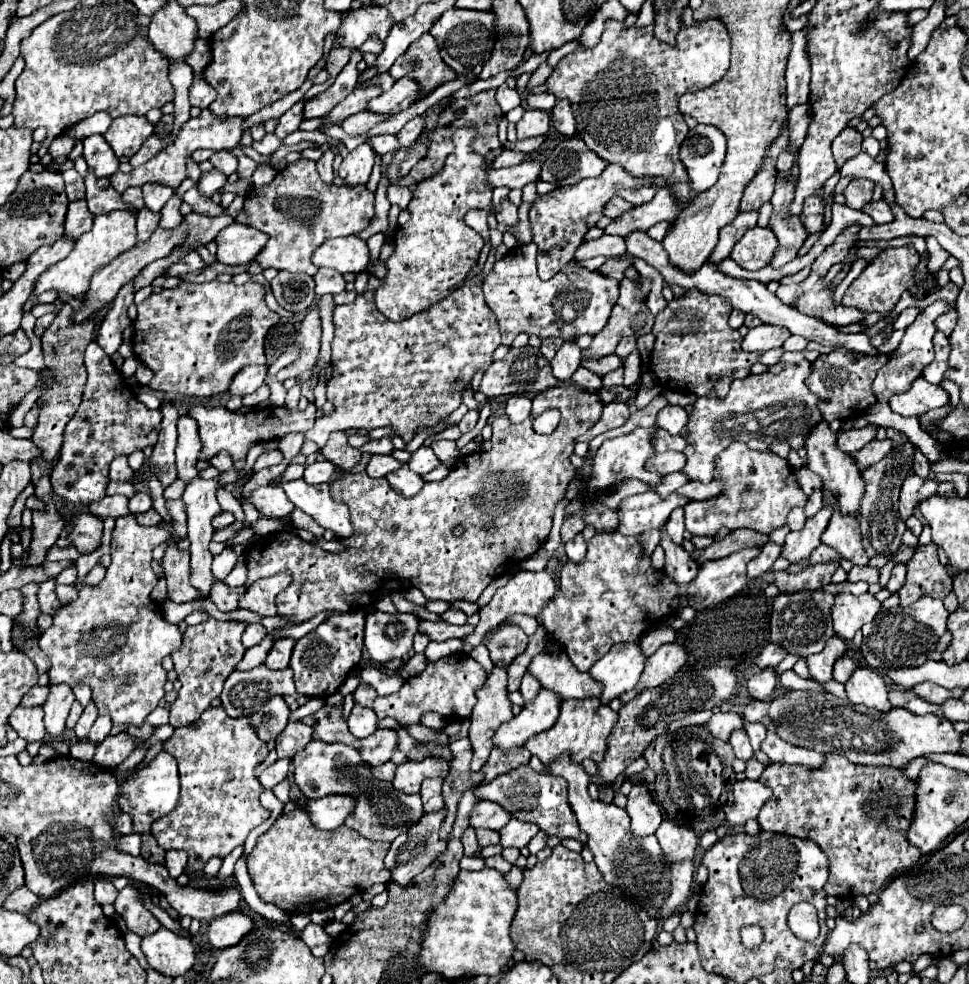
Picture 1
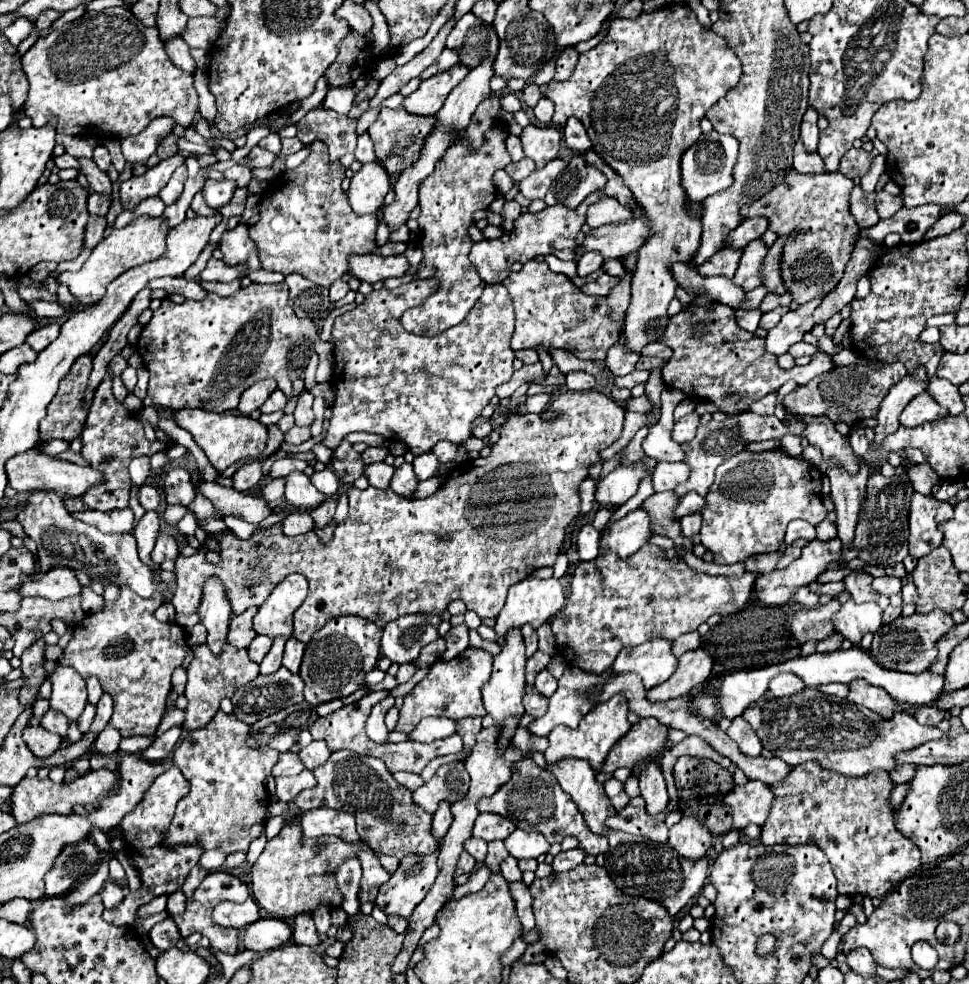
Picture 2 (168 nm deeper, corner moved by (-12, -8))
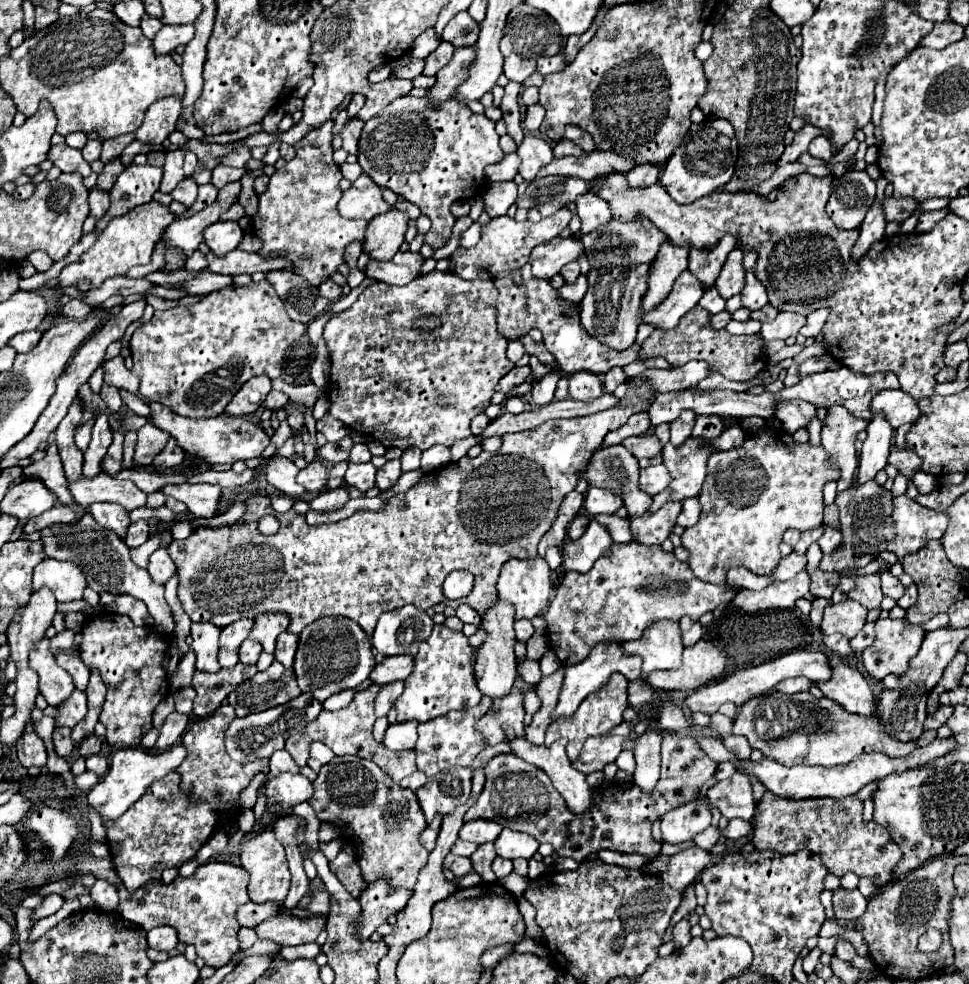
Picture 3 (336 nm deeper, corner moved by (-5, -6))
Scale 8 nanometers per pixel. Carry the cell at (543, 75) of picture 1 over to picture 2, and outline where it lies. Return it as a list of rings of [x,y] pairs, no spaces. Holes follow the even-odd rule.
[[[575,46],[571,48],[565,48],[559,58],[557,58],[557,72],[555,72],[555,80],[567,80],[571,76],[571,72],[575,70],[575,64],[577,64],[577,58],[579,58],[579,52]]]

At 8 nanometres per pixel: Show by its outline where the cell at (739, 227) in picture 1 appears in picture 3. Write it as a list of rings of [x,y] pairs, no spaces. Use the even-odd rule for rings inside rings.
[[[684,270],[676,282],[672,292],[668,294],[668,298],[652,312],[648,314],[648,318],[644,318],[646,324],[654,324],[658,328],[672,328],[680,322],[680,318],[690,312],[698,300],[702,298],[702,294],[706,292],[706,286],[690,272]]]

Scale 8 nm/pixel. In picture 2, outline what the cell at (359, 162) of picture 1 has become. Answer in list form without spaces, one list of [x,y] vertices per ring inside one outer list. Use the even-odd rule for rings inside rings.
[[[371,162],[363,164],[363,168],[351,178],[347,198],[355,214],[375,214],[383,206],[383,200],[389,190],[391,184],[385,168],[381,168],[379,162]]]

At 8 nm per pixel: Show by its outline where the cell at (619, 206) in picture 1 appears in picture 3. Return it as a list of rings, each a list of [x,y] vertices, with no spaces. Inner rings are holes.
[[[582,194],[576,198],[578,216],[582,220],[582,234],[588,234],[592,230],[598,230],[602,224],[608,224],[612,220],[612,212],[608,202],[604,202],[600,196],[594,194]]]

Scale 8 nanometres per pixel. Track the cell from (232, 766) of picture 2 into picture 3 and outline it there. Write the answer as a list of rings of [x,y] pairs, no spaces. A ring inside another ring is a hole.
[[[222,704],[208,718],[194,722],[180,740],[180,744],[188,750],[188,758],[184,758],[184,762],[176,768],[176,772],[182,778],[180,790],[188,798],[188,804],[190,806],[208,804],[210,810],[216,812],[222,824],[236,824],[238,814],[242,814],[242,806],[240,806],[242,790],[270,762],[270,758],[260,758],[244,764],[228,756],[228,752],[224,750],[224,740],[226,740],[226,730],[234,718],[236,718],[234,708],[230,704]]]

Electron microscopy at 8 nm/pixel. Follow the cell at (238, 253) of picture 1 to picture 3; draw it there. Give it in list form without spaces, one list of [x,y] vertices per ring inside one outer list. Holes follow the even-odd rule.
[[[216,222],[204,230],[204,242],[216,256],[226,256],[236,250],[244,232],[238,222]]]

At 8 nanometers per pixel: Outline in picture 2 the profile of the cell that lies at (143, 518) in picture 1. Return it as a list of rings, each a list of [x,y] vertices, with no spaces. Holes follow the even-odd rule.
[[[159,534],[157,544],[155,544],[153,552],[151,552],[153,564],[161,566],[161,562],[165,562],[165,560],[173,560],[175,562],[177,556],[179,556],[179,548],[177,548],[175,538],[169,536],[169,534]]]

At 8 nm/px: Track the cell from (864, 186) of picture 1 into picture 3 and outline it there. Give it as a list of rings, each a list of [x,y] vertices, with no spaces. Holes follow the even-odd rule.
[[[888,196],[888,198],[882,200],[882,210],[884,210],[884,216],[886,216],[888,222],[902,222],[916,208],[918,208],[918,204],[912,202],[912,198],[894,198],[894,196]]]

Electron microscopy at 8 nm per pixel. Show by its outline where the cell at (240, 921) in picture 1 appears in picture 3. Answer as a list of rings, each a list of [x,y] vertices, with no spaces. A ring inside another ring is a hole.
[[[282,912],[280,916],[260,922],[254,930],[260,940],[274,940],[280,946],[294,946],[304,942],[314,942],[320,930],[324,928],[326,918],[312,914],[308,918]]]

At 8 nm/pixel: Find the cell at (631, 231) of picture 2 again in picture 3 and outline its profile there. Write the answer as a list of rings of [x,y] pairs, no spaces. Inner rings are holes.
[[[554,238],[544,246],[536,246],[530,254],[532,274],[538,278],[552,278],[568,262],[578,260],[584,254],[584,244],[580,238]]]

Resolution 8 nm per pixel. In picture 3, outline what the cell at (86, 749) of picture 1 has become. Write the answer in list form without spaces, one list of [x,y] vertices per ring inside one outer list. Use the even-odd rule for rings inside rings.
[[[96,754],[96,756],[88,756],[86,758],[86,768],[90,770],[90,772],[96,772],[100,778],[106,774],[106,770],[108,770],[108,760],[104,758],[104,756],[100,756],[100,754]]]

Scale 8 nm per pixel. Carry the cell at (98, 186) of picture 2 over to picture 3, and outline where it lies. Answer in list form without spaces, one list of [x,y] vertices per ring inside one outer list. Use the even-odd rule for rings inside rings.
[[[58,144],[50,148],[48,158],[54,162],[54,166],[58,166],[62,172],[78,172],[82,174],[82,178],[88,178],[92,174],[92,168],[88,162],[84,162],[80,150],[70,148],[68,144]]]

